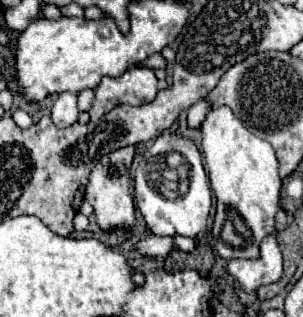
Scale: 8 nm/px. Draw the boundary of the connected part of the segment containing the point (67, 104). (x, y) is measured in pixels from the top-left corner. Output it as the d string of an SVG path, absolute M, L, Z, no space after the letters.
M60 93L52 107L52 121L64 129L74 125L78 119L78 107L76 107L76 93Z

